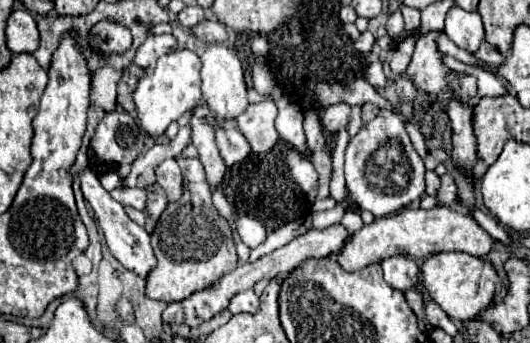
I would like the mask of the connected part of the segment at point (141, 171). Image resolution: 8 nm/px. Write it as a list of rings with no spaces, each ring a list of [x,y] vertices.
[[[181,127],[177,137],[169,143],[163,143],[163,145],[153,145],[147,153],[139,155],[133,165],[131,165],[131,171],[123,177],[123,183],[121,187],[127,187],[127,189],[133,189],[133,187],[149,187],[155,183],[155,169],[161,161],[169,159],[169,157],[177,157],[181,153],[181,149],[185,145],[191,143],[191,131],[189,127]]]

